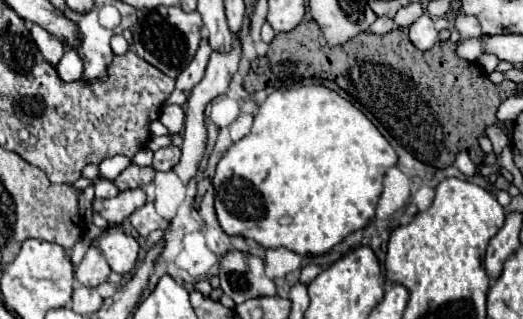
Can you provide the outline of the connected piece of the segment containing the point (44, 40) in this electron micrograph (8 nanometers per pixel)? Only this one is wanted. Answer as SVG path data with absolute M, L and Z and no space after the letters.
M37 24L31 28L31 36L33 36L35 44L39 46L43 58L45 58L49 64L57 66L57 62L63 58L63 44L61 44L61 40L57 40L53 34L49 34L47 30L43 30L43 28L37 26Z

